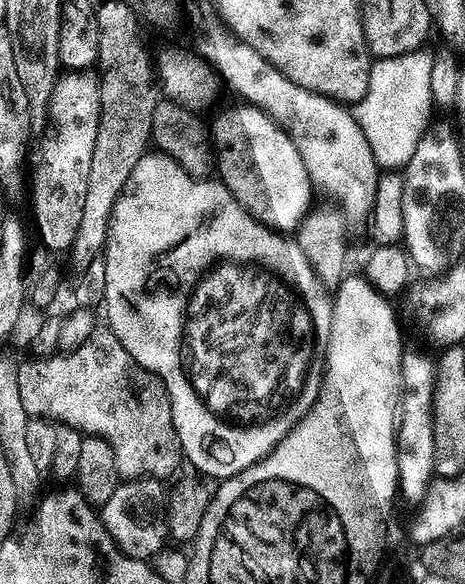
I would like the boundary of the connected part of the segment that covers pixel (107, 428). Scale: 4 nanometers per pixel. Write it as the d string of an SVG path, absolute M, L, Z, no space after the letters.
M107 328L97 329L80 347L47 356L28 356L17 368L19 395L26 412L33 418L47 418L57 424L74 426L88 436L104 438L118 460L121 479L168 477L182 466L182 451L172 423L170 400L166 388L156 375L142 368L122 348L122 340Z

